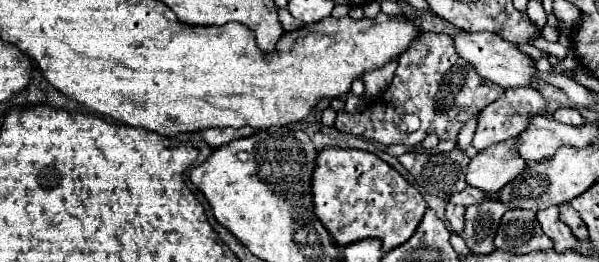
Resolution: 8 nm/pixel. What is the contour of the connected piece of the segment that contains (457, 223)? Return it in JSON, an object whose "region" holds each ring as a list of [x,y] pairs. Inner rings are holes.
{"region":[[[447,204],[447,222],[451,226],[451,230],[455,230],[457,234],[463,232],[463,224],[465,224],[465,206],[455,206],[455,204]]]}

